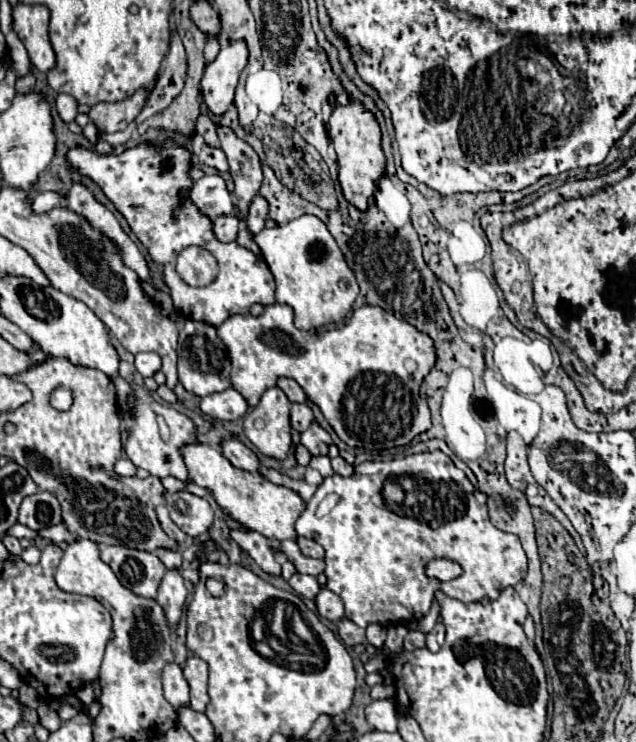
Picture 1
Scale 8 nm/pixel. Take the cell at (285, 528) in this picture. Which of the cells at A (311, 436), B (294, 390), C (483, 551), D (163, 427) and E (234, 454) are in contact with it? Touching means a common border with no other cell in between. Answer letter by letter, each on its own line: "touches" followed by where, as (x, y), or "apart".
A: apart
B: apart
C: touches (296, 520)
D: touches (182, 457)
E: touches (236, 466)

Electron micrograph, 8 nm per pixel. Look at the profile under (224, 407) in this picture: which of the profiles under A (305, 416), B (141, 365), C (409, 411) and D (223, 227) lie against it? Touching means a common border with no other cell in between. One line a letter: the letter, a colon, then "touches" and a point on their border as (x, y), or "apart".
A: apart
B: apart
C: touches (242, 396)
D: apart

